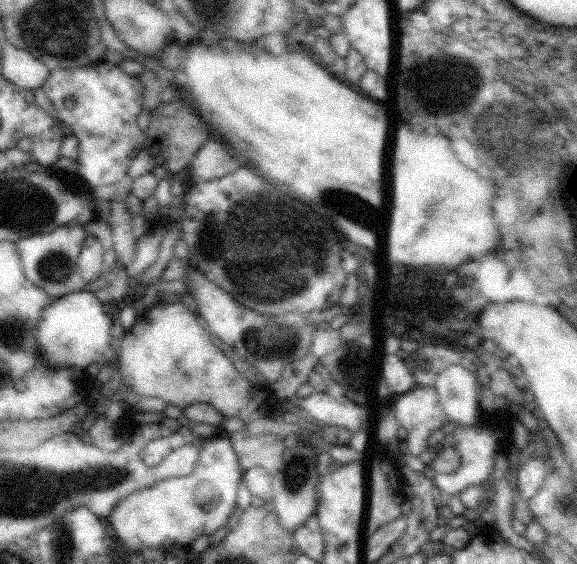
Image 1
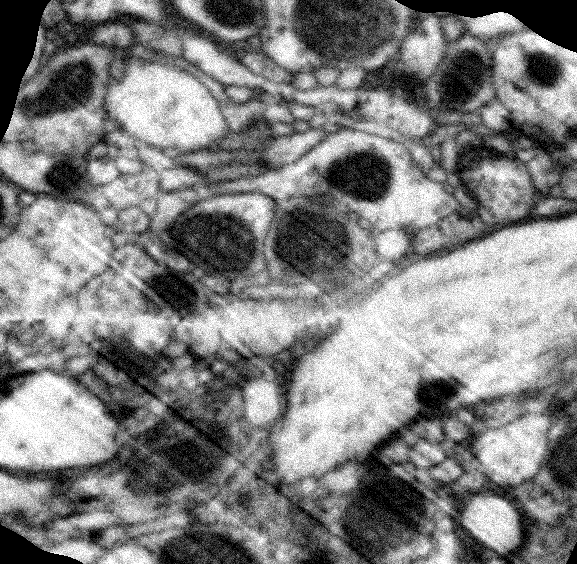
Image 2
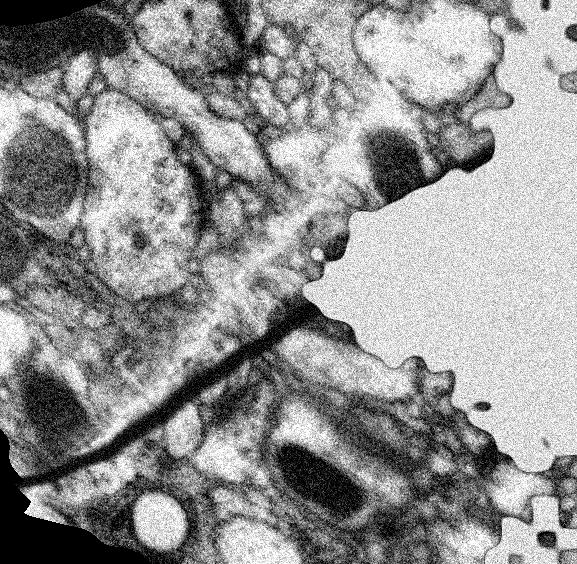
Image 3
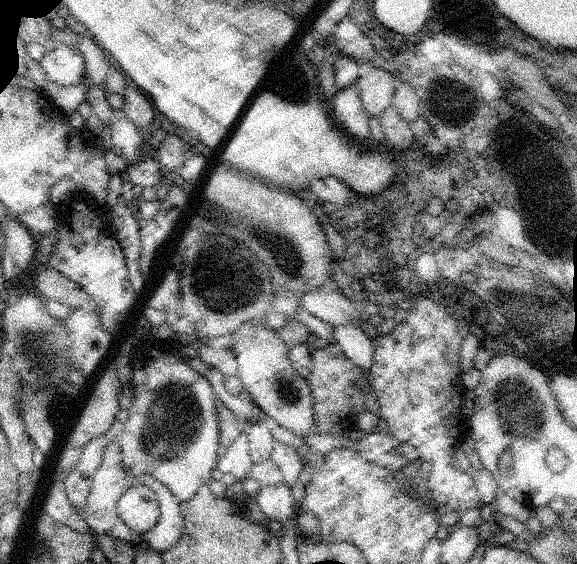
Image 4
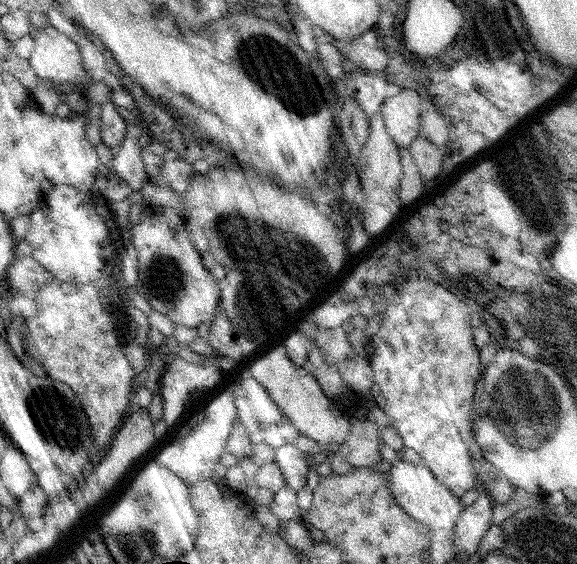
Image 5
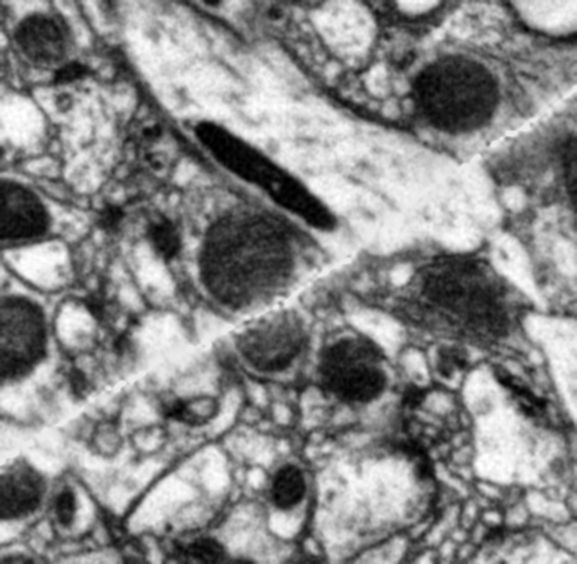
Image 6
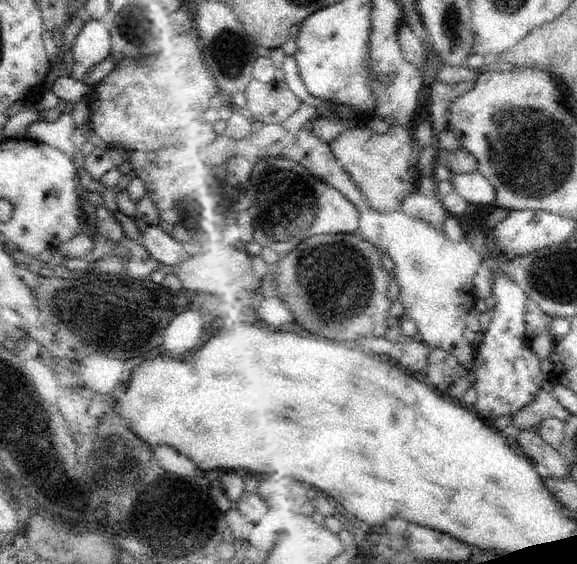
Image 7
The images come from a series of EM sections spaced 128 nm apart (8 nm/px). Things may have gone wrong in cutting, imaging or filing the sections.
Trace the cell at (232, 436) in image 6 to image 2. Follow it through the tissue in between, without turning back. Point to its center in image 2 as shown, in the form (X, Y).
(128, 191)

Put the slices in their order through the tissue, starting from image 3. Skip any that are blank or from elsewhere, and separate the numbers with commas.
3, 5, 4, 2, 7, 6, 1

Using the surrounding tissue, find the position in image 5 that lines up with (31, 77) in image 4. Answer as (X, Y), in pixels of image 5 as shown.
(19, 74)

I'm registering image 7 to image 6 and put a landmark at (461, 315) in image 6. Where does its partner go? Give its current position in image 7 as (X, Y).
(121, 298)

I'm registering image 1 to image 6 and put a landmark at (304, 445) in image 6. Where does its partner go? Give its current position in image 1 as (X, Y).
(314, 450)

